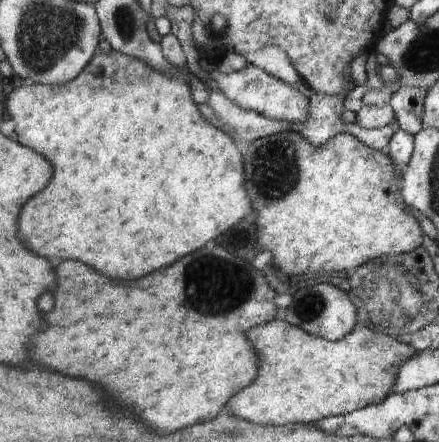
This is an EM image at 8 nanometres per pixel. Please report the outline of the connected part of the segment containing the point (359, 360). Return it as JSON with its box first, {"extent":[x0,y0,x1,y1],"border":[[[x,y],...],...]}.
{"extent":[230,319,420,426],"border":[[[274,319],[250,330],[250,342],[254,342],[258,354],[262,354],[262,374],[258,374],[254,386],[246,386],[246,390],[230,402],[238,418],[272,426],[310,424],[330,414],[346,414],[384,402],[395,390],[402,366],[420,352],[390,334],[380,334],[364,326],[337,341],[308,334],[309,331],[284,319]]]}

